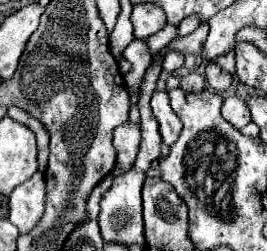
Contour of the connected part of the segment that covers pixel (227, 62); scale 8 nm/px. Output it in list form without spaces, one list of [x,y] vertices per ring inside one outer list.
[[[232,50],[226,55],[222,55],[216,58],[217,64],[223,68],[223,70],[228,71],[230,74],[234,75],[236,73],[235,69],[235,52]]]

